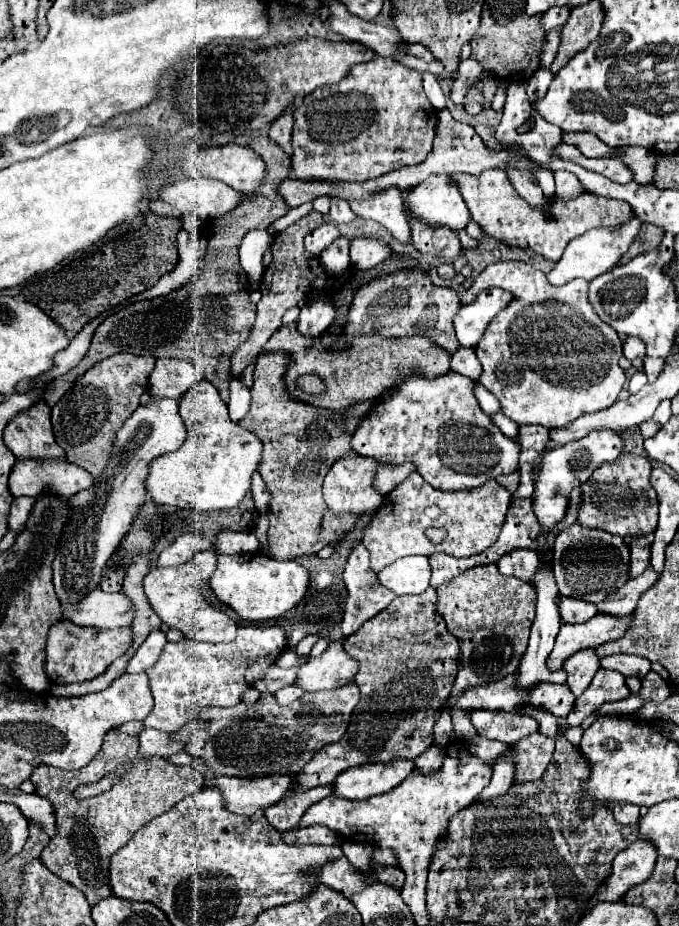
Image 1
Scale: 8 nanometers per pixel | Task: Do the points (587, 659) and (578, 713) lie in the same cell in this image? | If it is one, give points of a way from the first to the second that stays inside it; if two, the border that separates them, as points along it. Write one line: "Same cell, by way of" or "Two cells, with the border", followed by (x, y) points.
Two cells, with the border (576, 698), (581, 697), (581, 695), (589, 688), (590, 682), (593, 680), (593, 677), (595, 677), (595, 675), (602, 668)

